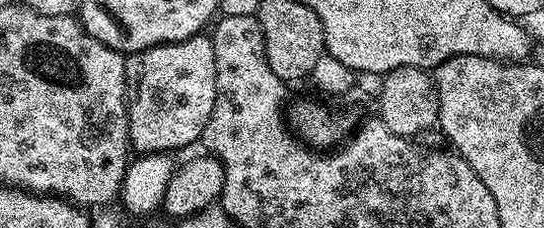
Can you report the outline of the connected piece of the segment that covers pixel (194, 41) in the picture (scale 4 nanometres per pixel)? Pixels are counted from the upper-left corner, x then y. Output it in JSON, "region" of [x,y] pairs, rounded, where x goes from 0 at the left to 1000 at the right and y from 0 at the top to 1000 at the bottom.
{"region":[[[364,154],[346,162],[335,180],[316,180],[305,197],[287,197],[254,232],[241,232],[230,250],[230,386],[237,452],[237,632],[254,675],[311,671],[318,654],[333,654],[338,636],[368,623],[369,583],[381,557],[381,522],[388,522],[388,469],[395,469],[395,215],[382,158]]]}

